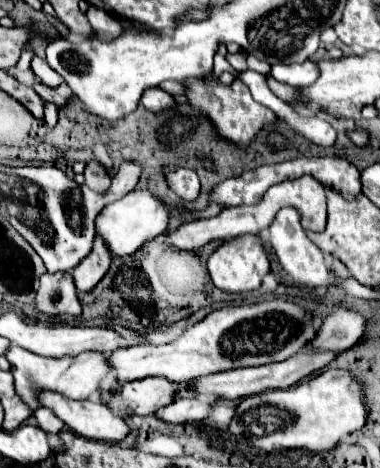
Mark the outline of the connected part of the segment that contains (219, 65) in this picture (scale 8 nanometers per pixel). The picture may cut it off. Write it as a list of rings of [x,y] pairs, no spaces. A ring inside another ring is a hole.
[[[221,44],[214,56],[213,72],[217,78],[219,78],[224,71],[228,71],[234,77],[236,77],[237,71],[228,63],[224,56],[227,53],[228,51],[226,46],[224,44]]]

